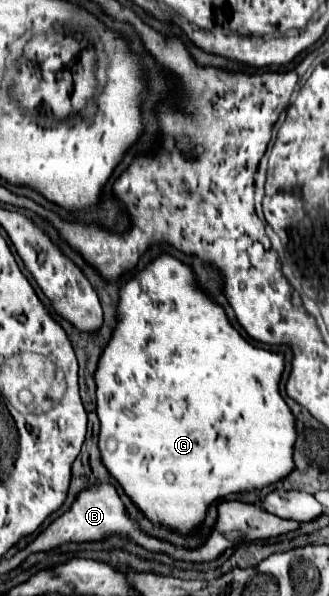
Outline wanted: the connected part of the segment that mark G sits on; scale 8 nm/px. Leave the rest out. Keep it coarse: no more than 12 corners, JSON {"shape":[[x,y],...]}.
{"shape":[[162,253],[94,373],[156,525],[294,471],[284,353]]}

